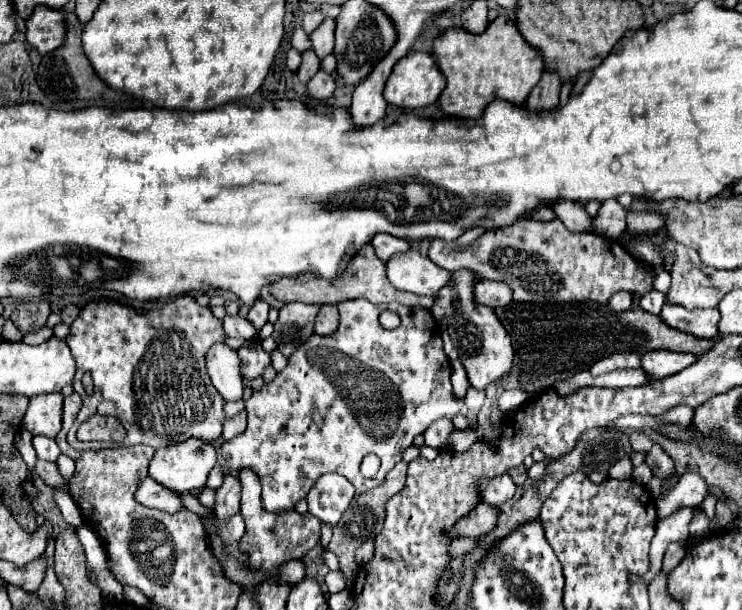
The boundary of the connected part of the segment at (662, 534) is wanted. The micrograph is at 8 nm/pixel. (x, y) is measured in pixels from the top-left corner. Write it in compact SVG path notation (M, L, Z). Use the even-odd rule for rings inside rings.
M679 508L667 518L661 518L657 522L657 532L651 542L651 572L645 576L649 582L657 574L657 568L661 568L661 560L665 554L665 548L671 542L685 542L687 540L687 526L691 524L693 516L697 514L699 508Z

